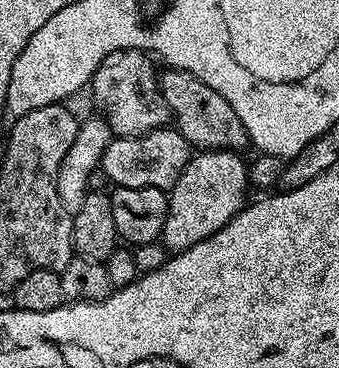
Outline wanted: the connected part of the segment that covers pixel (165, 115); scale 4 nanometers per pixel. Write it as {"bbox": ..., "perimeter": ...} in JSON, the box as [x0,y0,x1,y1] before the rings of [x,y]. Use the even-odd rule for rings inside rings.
{"bbox":[89,49,171,136],"perimeter":[[[124,49],[113,53],[110,59],[104,59],[103,66],[95,70],[95,76],[89,84],[89,92],[91,91],[96,105],[99,106],[98,114],[107,120],[116,136],[144,135],[147,131],[156,131],[158,127],[168,126],[171,111],[159,92],[157,70],[155,71],[154,65],[151,64],[151,59],[152,56],[146,51]]]}

